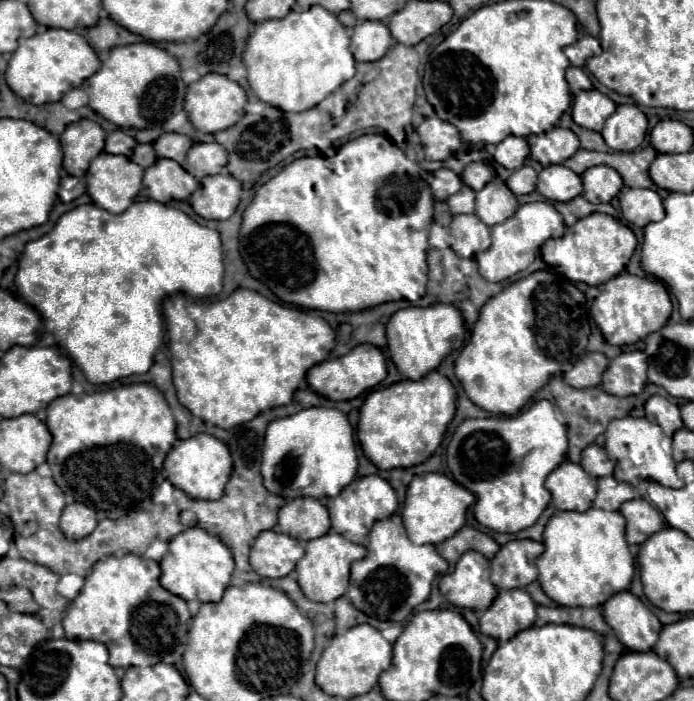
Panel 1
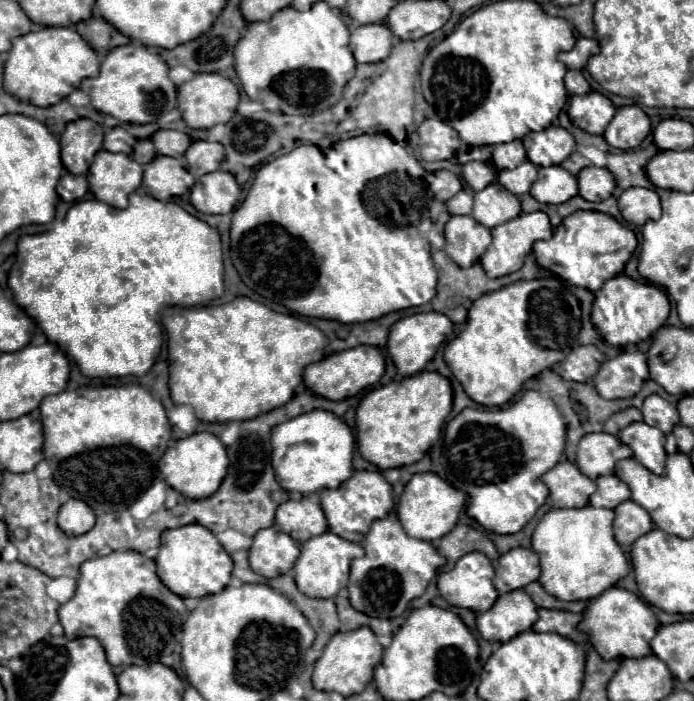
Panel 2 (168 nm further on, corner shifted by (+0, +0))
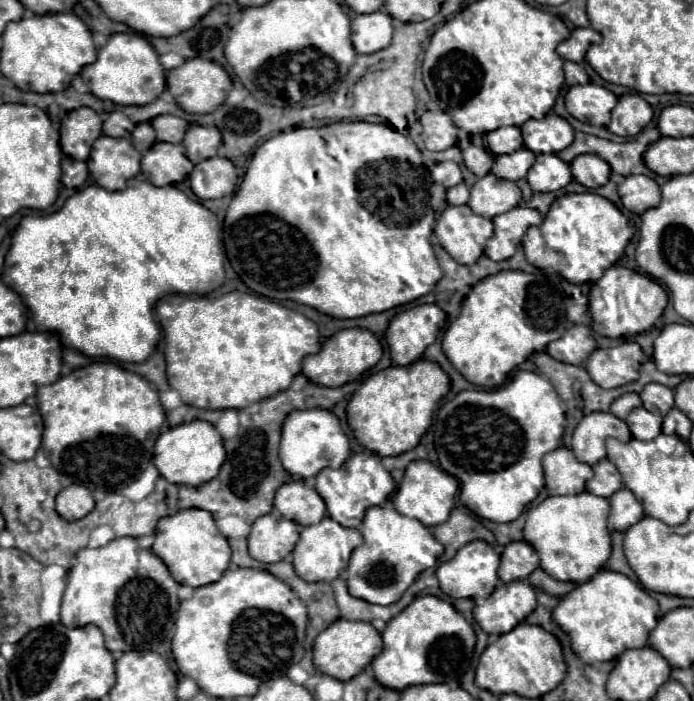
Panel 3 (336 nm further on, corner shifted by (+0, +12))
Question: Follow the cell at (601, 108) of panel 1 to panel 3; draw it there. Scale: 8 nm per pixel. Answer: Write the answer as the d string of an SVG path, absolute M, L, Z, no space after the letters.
M584 84L572 86L566 94L566 110L582 122L594 126L608 126L610 112L616 106L618 98L604 86L598 84Z

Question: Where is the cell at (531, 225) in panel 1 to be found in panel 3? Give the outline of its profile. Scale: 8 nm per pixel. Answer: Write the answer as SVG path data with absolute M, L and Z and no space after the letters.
M516 206L504 214L498 214L492 220L494 236L488 240L484 254L492 260L510 258L516 252L524 232L534 224L542 224L542 220L542 214L528 206Z

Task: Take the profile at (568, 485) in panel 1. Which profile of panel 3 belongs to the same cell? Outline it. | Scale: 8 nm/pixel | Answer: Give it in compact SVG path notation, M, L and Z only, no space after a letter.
M562 446L548 452L542 460L546 490L549 495L574 495L584 492L584 484L592 478L592 468L572 454L570 448Z

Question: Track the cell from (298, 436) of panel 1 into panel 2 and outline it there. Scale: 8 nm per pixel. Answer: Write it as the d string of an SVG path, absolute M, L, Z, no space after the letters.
M312 410L272 428L272 468L278 484L302 496L324 488L338 488L354 474L354 436L348 424L328 410Z

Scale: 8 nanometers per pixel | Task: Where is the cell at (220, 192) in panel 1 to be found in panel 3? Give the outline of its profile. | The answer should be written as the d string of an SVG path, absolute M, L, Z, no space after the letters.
M208 158L194 166L189 175L192 190L198 198L224 198L230 196L236 188L236 172L234 164L228 158Z

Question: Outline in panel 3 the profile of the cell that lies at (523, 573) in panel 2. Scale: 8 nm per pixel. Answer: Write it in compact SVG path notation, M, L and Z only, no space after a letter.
M512 542L502 552L502 562L498 568L498 578L502 582L526 580L540 564L534 548L528 542Z

